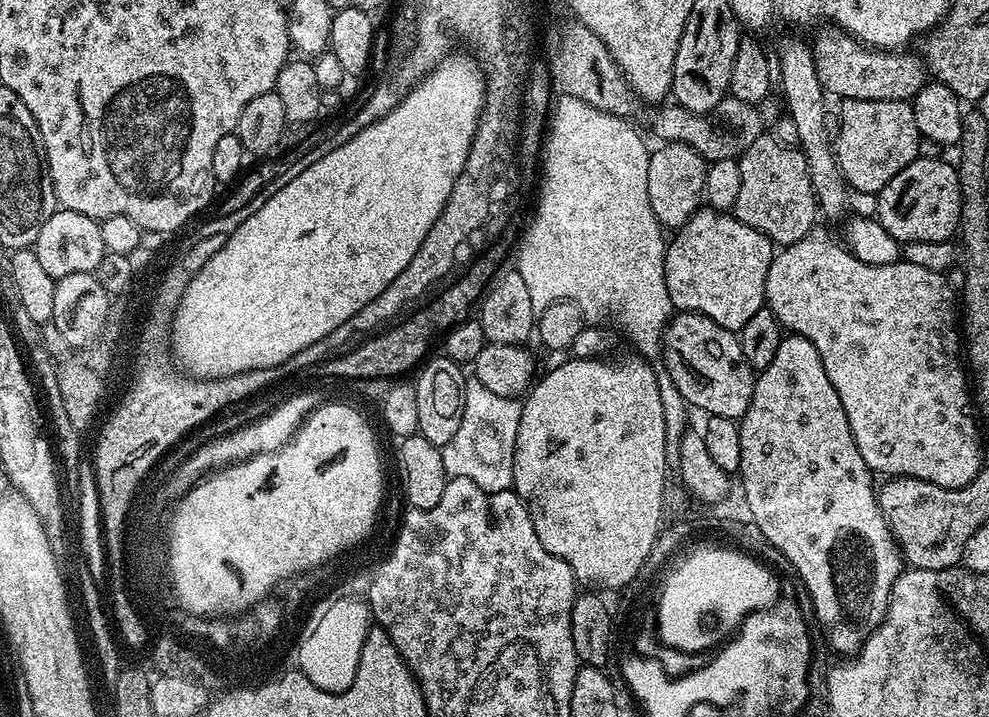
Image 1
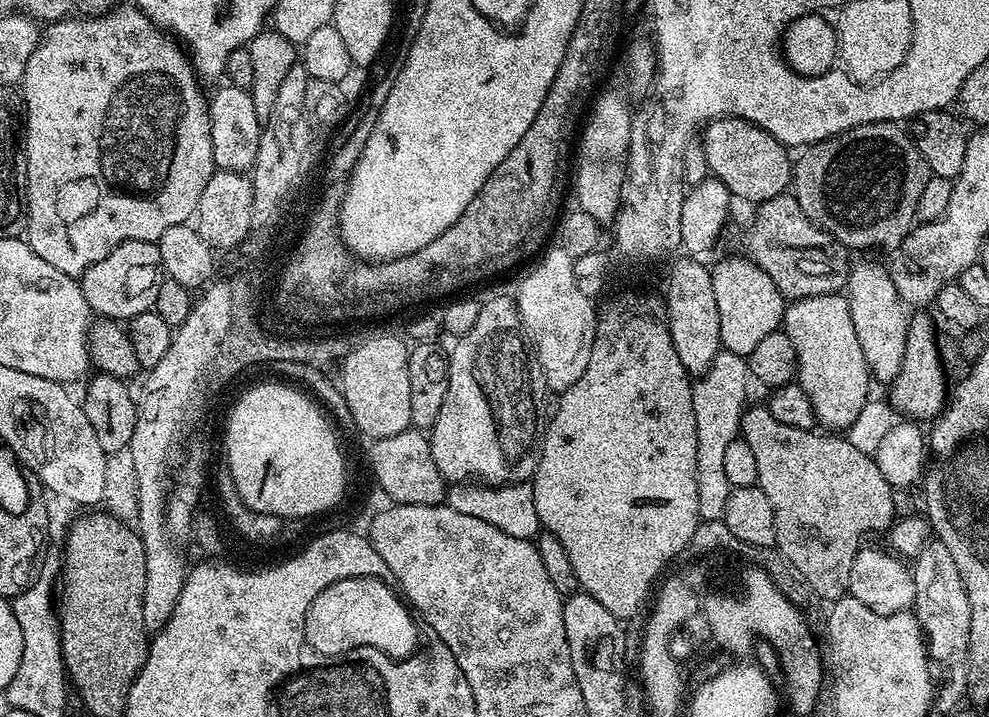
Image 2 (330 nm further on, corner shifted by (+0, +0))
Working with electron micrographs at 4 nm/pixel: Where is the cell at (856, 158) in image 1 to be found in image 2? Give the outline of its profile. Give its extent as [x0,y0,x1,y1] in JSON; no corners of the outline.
[791,120,930,250]

